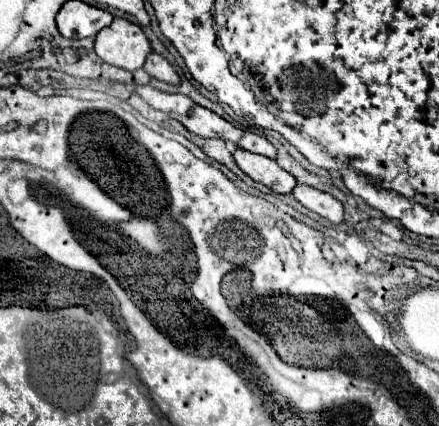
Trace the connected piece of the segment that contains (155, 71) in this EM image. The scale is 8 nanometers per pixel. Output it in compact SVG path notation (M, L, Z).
M154 51L146 57L144 69L146 69L152 77L156 77L156 79L160 79L160 81L174 83L174 85L180 83L180 77L178 77L178 73L172 69L172 65L170 65L162 55L158 55L158 53L154 53Z

